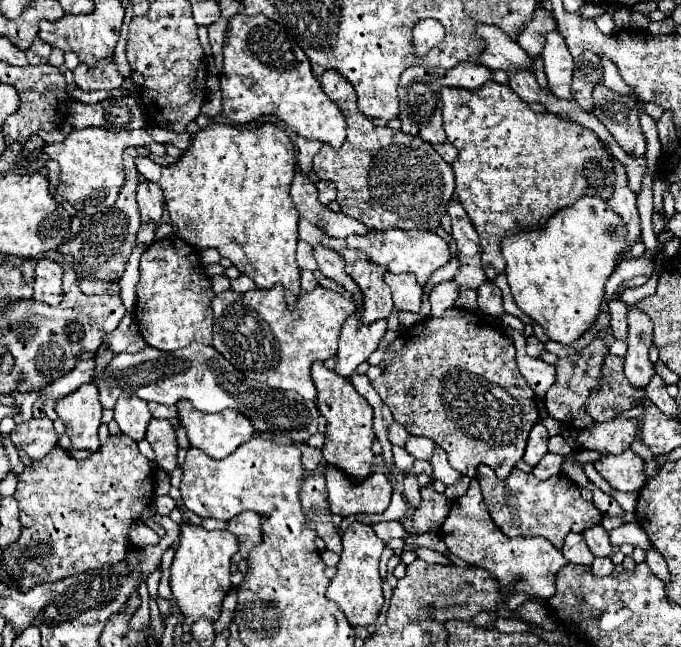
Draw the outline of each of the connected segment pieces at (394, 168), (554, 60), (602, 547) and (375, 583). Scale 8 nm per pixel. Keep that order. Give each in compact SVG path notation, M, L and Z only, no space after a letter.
M333 69L319 79L327 97L337 103L347 121L347 139L339 149L321 147L313 159L313 171L319 179L331 179L337 187L341 213L359 219L369 229L421 229L431 231L447 213L447 201L453 197L455 177L439 153L425 141L405 135L397 129L377 127L357 111L353 85Z
M551 31L545 37L543 51L541 51L545 75L549 81L549 91L557 99L575 101L571 93L571 75L573 75L573 57L567 51L563 37L557 31Z
M601 523L589 527L583 531L585 543L589 545L591 553L595 557L607 557L611 553L611 543L609 543L609 533L605 531L605 527Z
M357 521L343 531L341 539L343 539L343 551L337 563L337 573L331 579L331 585L327 589L327 597L343 609L351 625L371 625L377 621L377 615L383 605L379 557L381 557L385 543L375 535L371 525L357 523Z

